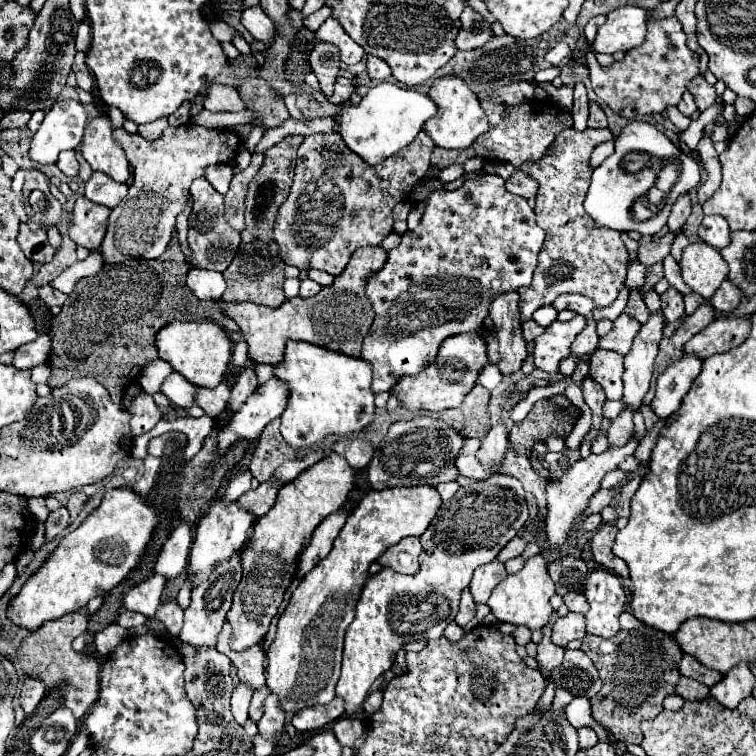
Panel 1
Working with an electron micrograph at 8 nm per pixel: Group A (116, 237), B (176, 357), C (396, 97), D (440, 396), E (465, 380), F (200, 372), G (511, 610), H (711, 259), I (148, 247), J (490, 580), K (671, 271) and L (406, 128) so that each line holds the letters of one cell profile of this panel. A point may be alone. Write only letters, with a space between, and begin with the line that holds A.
A I
B F
C L
D E
G
H
J
K

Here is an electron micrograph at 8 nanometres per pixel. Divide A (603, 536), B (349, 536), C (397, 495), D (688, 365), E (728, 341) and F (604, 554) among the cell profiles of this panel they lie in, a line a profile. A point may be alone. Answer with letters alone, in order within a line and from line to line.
A F
B C
D
E

